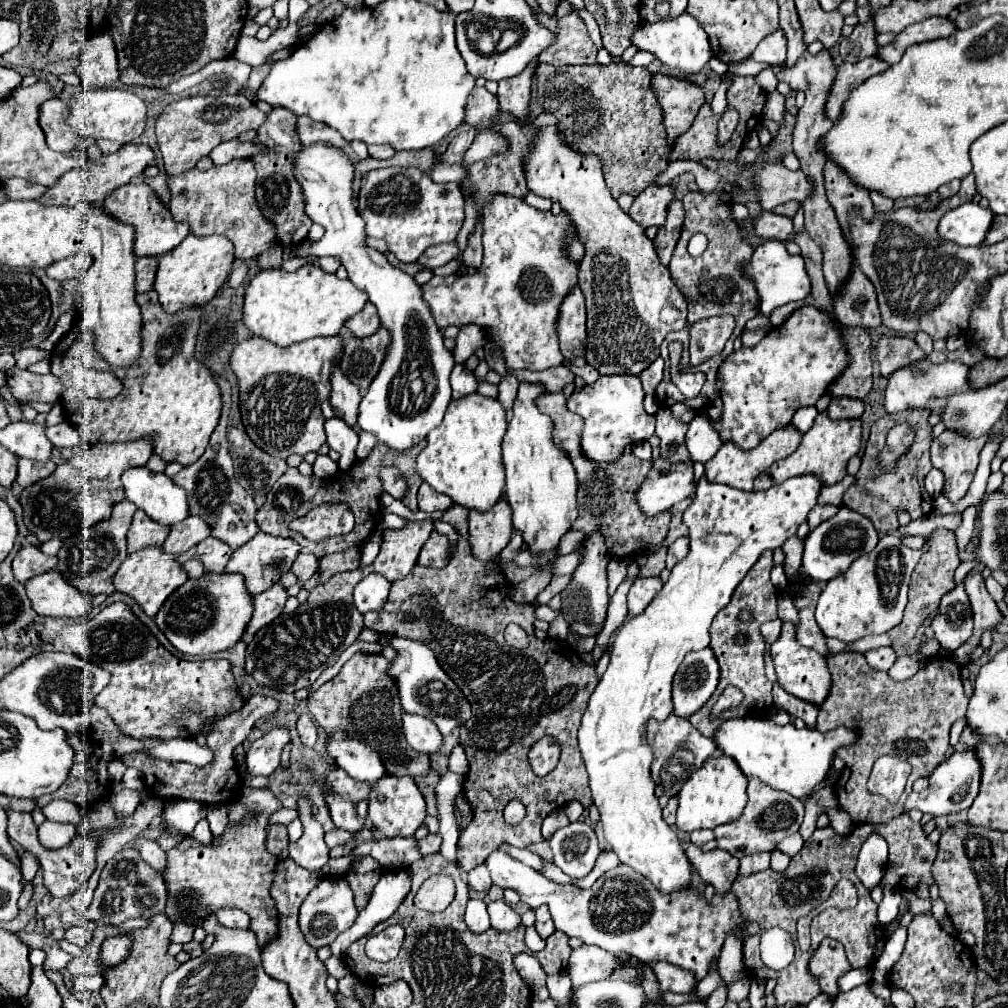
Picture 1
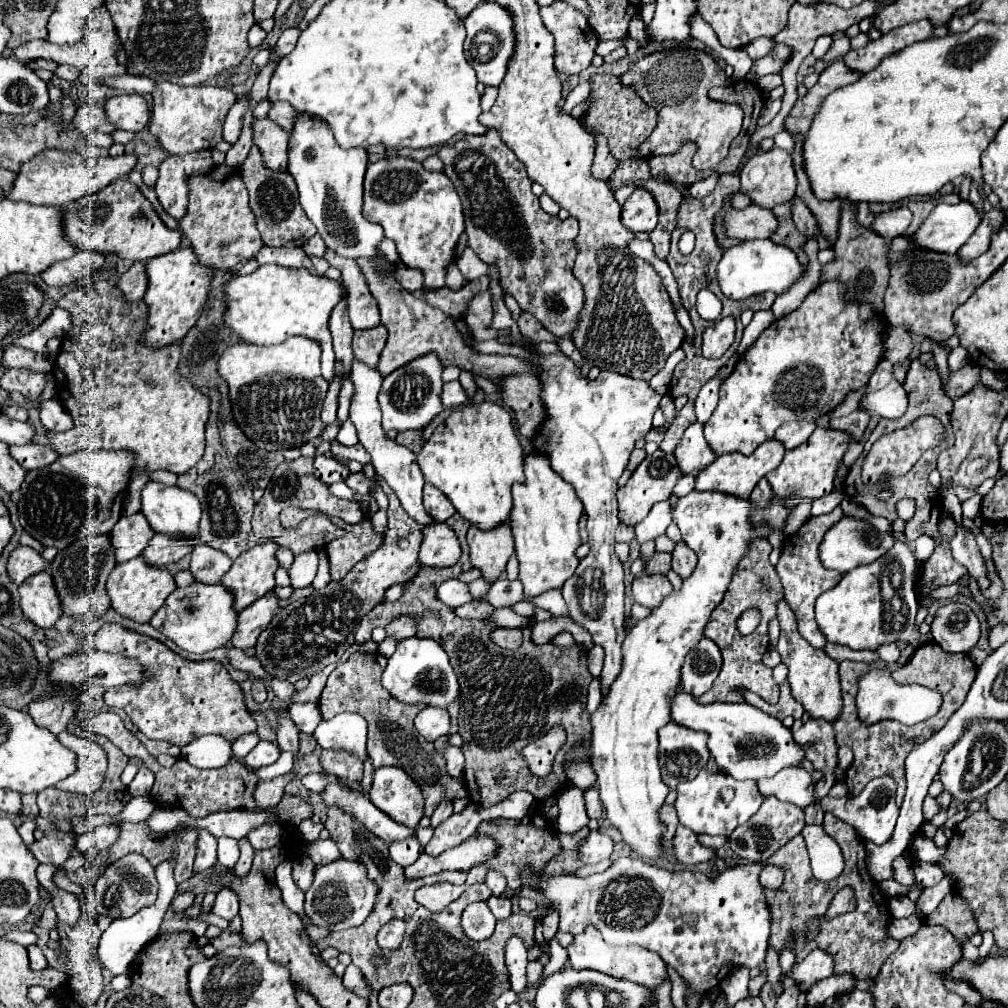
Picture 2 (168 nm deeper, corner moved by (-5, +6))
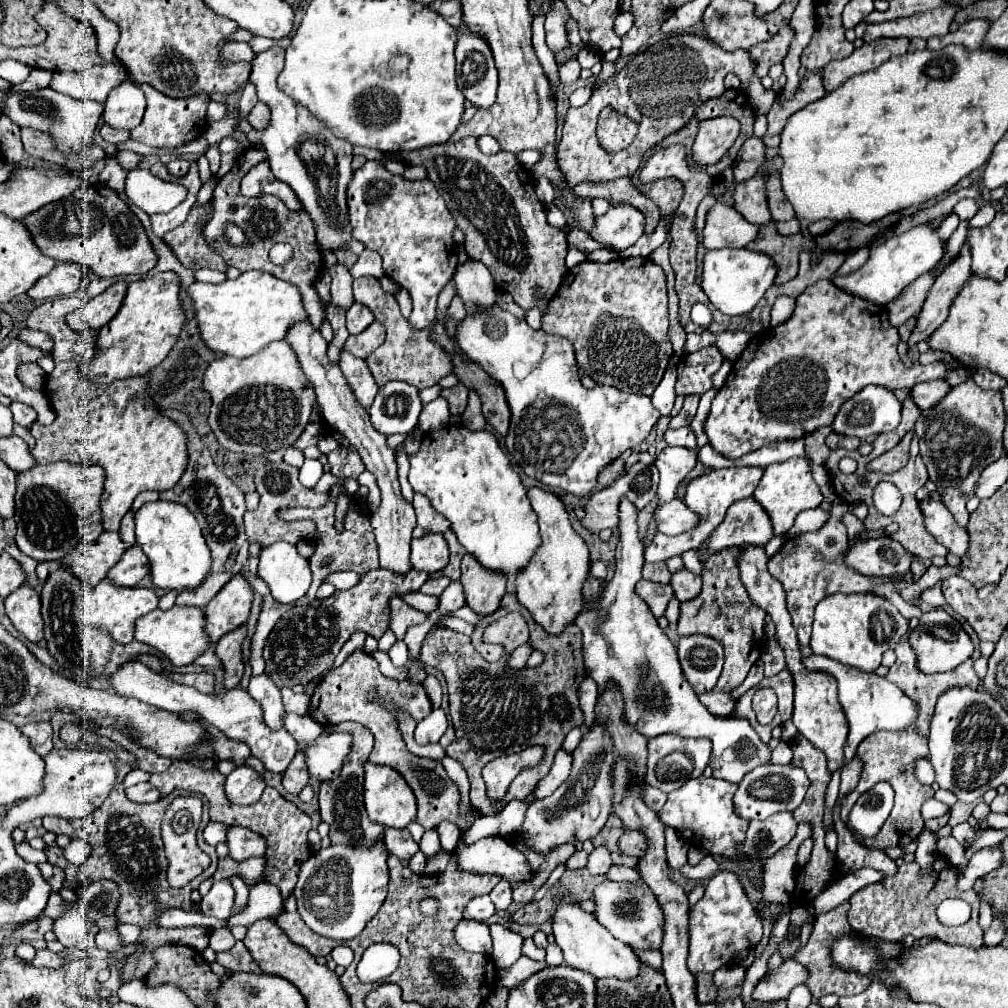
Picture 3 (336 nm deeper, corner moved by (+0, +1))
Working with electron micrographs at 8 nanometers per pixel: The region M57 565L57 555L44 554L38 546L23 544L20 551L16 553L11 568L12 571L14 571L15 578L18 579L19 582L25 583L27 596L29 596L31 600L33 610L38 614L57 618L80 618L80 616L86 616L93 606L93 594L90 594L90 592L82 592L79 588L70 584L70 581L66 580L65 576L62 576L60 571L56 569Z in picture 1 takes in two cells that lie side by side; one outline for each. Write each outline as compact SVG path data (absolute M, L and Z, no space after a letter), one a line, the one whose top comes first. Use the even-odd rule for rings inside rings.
M23 544L12 562L11 568L19 582L26 583L33 576L55 570L57 555L44 554L38 546Z
M57 569L33 576L26 581L25 585L33 610L40 615L57 618L80 618L80 616L89 614L92 609L93 594L82 592L70 584L70 581L66 580L65 576L62 576Z

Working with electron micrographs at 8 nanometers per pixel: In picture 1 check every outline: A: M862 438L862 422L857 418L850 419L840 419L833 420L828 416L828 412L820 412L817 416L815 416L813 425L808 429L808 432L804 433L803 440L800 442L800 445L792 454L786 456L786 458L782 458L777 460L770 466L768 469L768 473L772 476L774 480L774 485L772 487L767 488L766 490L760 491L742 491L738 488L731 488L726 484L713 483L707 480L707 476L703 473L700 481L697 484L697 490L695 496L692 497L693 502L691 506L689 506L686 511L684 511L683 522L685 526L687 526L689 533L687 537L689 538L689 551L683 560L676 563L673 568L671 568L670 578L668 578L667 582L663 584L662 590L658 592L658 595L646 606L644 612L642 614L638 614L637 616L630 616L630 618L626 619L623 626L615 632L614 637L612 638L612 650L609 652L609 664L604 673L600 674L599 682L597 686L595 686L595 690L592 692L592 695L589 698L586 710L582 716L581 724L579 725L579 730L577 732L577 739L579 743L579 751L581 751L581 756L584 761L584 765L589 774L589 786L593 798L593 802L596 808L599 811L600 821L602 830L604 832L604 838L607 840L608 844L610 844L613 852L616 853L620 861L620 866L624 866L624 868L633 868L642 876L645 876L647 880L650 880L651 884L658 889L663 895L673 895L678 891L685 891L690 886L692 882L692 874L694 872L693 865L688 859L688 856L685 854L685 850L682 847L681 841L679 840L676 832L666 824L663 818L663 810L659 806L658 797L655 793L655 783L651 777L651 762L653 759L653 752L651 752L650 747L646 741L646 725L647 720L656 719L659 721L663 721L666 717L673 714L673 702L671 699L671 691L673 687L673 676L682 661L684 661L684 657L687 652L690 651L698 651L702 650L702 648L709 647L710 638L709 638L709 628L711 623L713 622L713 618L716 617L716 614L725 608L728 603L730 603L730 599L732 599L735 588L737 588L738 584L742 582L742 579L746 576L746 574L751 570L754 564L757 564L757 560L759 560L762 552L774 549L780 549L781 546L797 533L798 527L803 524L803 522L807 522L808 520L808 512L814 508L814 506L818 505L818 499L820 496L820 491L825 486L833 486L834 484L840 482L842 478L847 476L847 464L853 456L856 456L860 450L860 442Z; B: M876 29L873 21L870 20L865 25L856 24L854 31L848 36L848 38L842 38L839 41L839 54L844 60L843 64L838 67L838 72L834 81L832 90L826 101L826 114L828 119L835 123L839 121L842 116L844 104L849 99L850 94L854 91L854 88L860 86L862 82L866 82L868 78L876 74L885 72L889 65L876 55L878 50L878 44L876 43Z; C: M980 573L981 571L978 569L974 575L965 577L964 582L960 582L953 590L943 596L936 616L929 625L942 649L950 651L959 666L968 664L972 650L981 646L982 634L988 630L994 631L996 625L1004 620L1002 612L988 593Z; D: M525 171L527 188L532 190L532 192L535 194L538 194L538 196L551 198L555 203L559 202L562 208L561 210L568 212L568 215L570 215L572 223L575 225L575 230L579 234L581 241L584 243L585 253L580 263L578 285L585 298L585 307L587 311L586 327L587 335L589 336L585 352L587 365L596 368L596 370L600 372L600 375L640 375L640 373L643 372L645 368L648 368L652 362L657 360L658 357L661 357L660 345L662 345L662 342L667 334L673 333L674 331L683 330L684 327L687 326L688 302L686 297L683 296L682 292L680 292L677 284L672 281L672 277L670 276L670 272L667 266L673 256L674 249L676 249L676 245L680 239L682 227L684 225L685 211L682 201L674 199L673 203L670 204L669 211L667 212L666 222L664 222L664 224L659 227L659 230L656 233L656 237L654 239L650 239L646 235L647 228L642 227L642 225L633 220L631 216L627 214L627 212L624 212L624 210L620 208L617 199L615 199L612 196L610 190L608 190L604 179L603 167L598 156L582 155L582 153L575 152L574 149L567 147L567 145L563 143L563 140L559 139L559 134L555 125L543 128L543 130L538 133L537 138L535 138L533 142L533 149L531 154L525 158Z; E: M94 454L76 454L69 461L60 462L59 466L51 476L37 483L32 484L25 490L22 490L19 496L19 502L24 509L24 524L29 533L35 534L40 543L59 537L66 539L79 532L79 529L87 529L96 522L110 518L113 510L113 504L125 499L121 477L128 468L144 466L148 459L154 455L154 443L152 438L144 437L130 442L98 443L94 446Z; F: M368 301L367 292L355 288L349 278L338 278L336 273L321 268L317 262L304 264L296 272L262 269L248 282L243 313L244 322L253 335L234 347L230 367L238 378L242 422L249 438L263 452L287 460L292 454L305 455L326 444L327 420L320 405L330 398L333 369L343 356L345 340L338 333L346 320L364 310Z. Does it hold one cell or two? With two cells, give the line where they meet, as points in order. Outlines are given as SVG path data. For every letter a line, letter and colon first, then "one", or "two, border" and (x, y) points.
A: two, border (775, 483), (779, 483), (794, 475), (813, 472), (819, 475), (819, 478), (825, 485)
B: two, border (875, 55), (853, 63), (844, 62)
C: two, border (964, 582), (964, 589), (969, 598), (972, 613), (972, 631), (967, 640), (952, 654)
D: two, border (653, 239), (653, 246), (658, 259), (666, 265)
E: one
F: two, border (253, 335), (261, 335), (265, 339), (283, 346), (310, 337), (337, 335)

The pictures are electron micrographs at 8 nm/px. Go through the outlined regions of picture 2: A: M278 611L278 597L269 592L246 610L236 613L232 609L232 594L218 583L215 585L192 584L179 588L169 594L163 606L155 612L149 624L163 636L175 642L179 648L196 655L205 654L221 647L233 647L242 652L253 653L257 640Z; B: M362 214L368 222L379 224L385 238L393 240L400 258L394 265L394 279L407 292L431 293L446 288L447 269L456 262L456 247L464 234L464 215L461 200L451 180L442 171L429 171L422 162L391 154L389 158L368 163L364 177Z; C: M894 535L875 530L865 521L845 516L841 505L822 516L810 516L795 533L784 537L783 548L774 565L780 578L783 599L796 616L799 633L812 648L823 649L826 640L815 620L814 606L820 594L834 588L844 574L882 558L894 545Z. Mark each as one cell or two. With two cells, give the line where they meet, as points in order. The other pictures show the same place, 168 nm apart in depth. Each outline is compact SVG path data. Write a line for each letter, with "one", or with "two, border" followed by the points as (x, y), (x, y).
A: two, border (238, 613), (234, 629), (229, 645)
B: two, border (399, 262), (409, 267), (415, 267), (420, 271), (422, 274), (422, 290)
C: two, border (844, 515), (824, 534), (818, 546), (820, 562), (825, 567), (840, 571), (843, 574)

